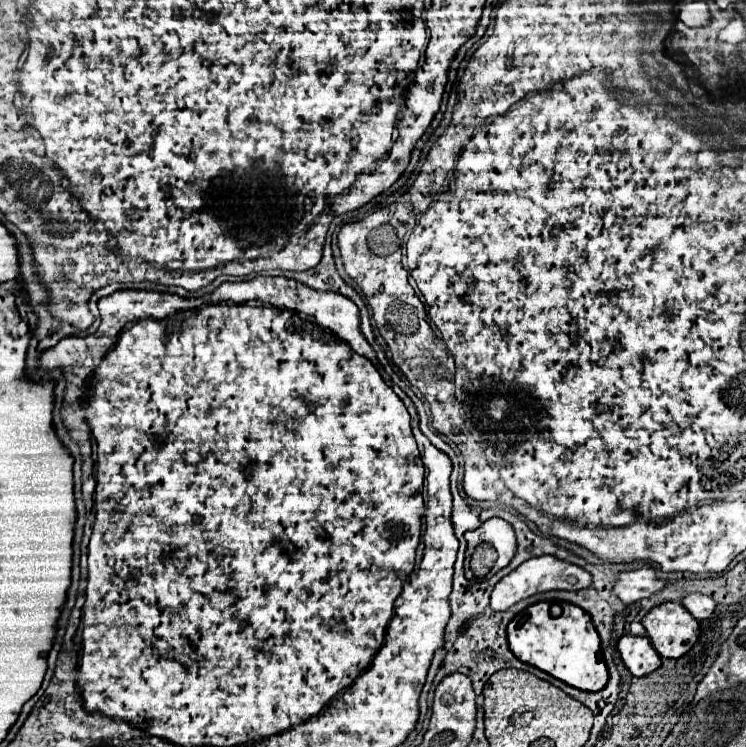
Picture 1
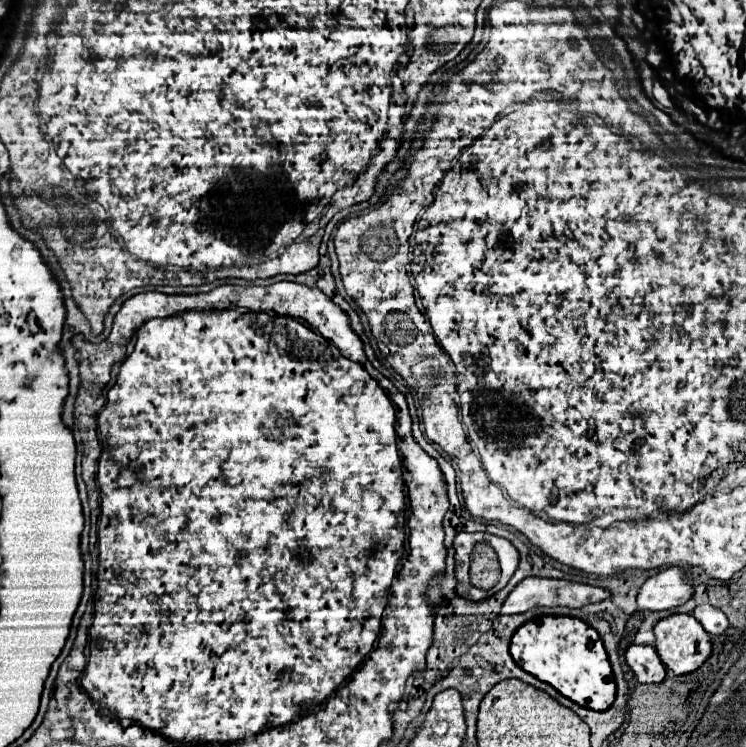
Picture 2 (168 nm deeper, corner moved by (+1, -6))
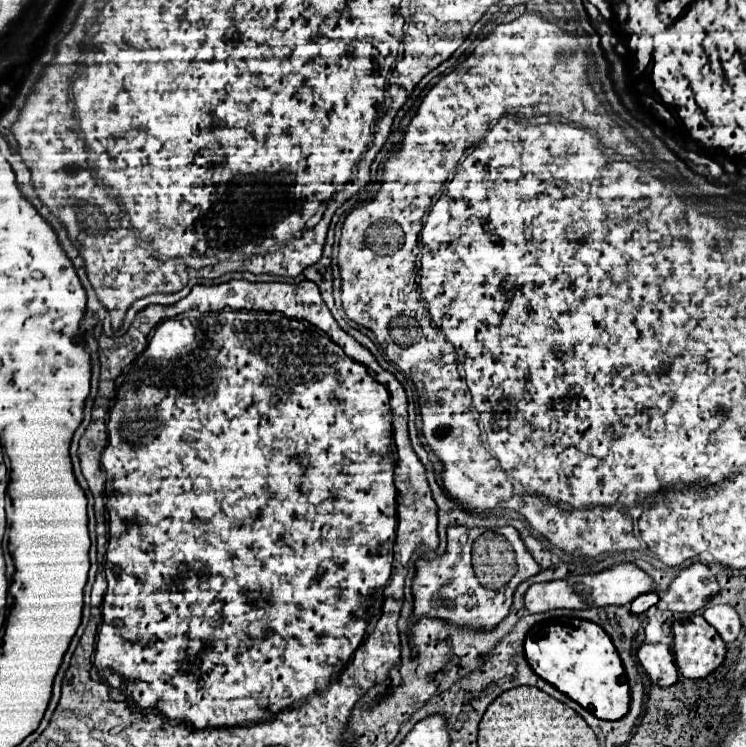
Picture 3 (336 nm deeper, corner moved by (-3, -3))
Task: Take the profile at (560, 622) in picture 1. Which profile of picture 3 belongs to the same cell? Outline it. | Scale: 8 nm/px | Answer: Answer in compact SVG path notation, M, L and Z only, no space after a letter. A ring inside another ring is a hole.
M555 619L535 625L525 639L525 657L531 669L591 711L597 719L617 721L629 711L631 693L623 663L617 655L611 637L595 623L581 619Z

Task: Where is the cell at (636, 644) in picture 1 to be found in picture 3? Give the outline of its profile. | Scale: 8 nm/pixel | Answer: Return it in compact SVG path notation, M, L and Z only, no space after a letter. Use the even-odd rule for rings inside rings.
M645 643L645 645L641 645L637 657L639 657L639 663L643 665L643 669L647 671L647 675L651 677L651 681L655 685L669 687L669 685L677 683L679 671L675 667L675 657L673 657L671 645L665 645L665 643L649 645L649 643Z

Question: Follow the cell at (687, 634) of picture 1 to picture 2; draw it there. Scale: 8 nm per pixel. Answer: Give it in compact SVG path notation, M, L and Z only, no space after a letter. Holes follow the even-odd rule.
M671 614L667 618L661 618L655 628L655 648L663 664L673 672L673 674L689 674L697 670L711 654L711 642L709 634L703 630L699 622L691 614Z

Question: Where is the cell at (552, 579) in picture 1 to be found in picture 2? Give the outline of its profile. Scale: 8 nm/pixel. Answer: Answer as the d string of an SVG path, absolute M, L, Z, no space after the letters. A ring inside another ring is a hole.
M525 578L505 598L501 614L519 614L537 606L569 606L581 608L609 598L609 592L597 586L555 580L555 578Z

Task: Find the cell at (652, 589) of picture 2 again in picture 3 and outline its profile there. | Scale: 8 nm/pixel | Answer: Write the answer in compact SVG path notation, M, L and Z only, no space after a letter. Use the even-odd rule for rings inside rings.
M693 563L677 575L665 593L661 593L661 601L669 611L695 613L705 607L717 593L719 585L711 569L703 563Z

